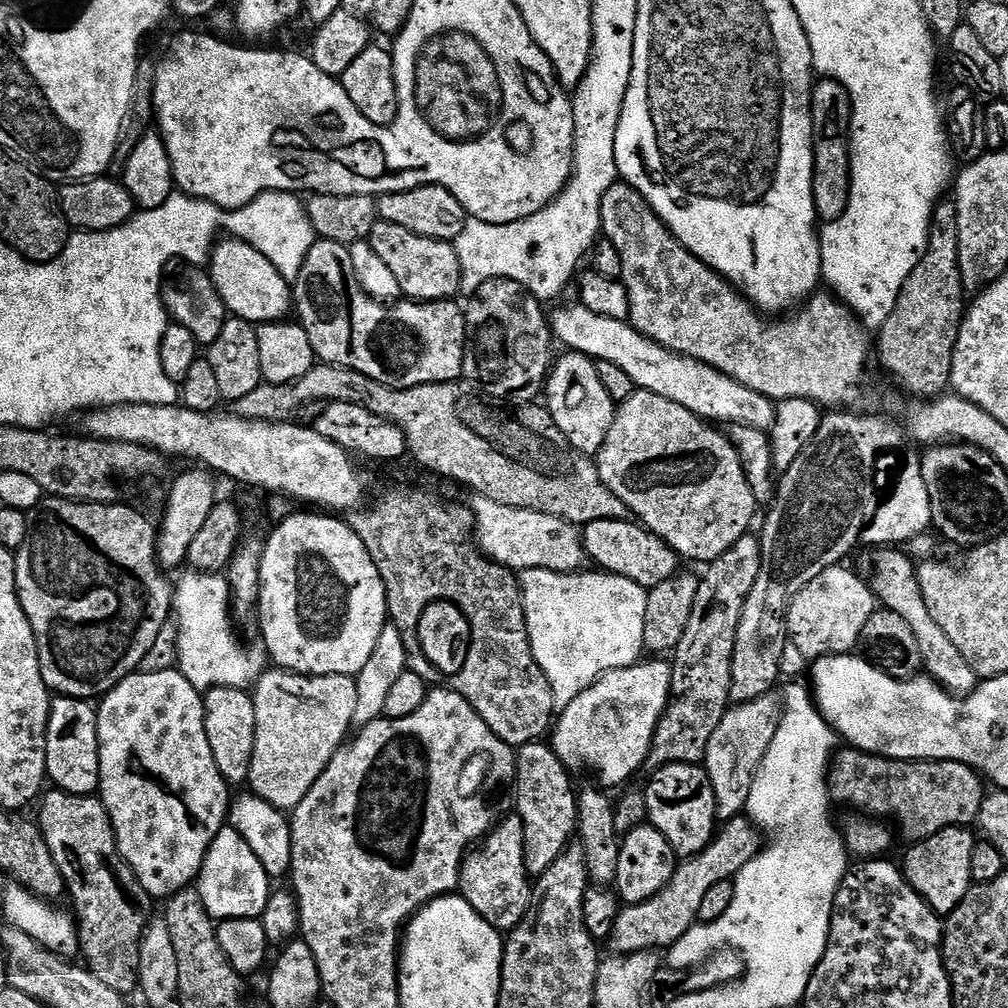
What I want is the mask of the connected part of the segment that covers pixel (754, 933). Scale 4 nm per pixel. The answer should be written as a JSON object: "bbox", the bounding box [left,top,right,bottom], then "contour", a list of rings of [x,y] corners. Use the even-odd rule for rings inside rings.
{"bbox":[670,684,850,984],"contour":[[[792,684],[785,690],[784,696],[782,695],[783,715],[780,718],[780,725],[774,734],[774,742],[770,742],[770,746],[754,774],[754,782],[750,786],[750,798],[746,805],[748,819],[767,835],[769,832],[770,835],[776,837],[773,838],[772,845],[769,848],[767,845],[750,862],[746,862],[746,866],[742,866],[740,873],[735,876],[733,902],[730,903],[729,909],[716,921],[693,924],[692,929],[677,944],[672,945],[670,964],[692,964],[692,960],[700,960],[700,956],[707,956],[708,952],[711,952],[716,945],[731,942],[731,944],[736,944],[736,948],[744,948],[744,956],[748,956],[748,964],[752,964],[752,968],[756,968],[756,964],[768,964],[768,960],[772,960],[772,964],[776,964],[776,976],[800,976],[800,980],[805,980],[808,984],[818,966],[818,962],[822,958],[824,947],[828,944],[828,927],[832,921],[832,903],[836,897],[836,890],[840,886],[840,881],[844,879],[844,873],[850,867],[850,853],[847,844],[844,842],[843,835],[838,831],[838,828],[832,825],[832,820],[828,817],[828,804],[830,805],[828,769],[830,761],[838,748],[838,737],[833,732],[832,727],[824,720],[824,715],[820,712],[820,709],[817,708],[813,693],[807,687],[805,688],[800,684]]]}

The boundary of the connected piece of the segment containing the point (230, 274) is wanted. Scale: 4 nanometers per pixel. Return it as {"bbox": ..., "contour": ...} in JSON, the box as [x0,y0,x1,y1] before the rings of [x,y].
{"bbox":[210,239,294,326],"contour":[[[221,239],[210,253],[210,275],[225,308],[233,317],[259,326],[283,321],[287,317],[284,315],[293,311],[294,292],[289,281],[278,274],[266,254],[254,250],[254,246],[245,240]]]}

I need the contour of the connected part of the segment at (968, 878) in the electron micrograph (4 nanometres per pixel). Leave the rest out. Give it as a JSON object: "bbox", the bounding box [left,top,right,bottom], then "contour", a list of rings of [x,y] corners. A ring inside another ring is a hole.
{"bbox":[902,827,976,918],"contour":[[[967,827],[947,828],[938,834],[934,834],[925,840],[917,840],[911,845],[912,848],[904,856],[904,864],[902,863],[902,871],[904,877],[908,880],[908,885],[916,891],[921,898],[932,907],[932,911],[941,918],[946,918],[953,910],[956,909],[957,901],[947,900],[940,893],[940,883],[943,882],[944,876],[940,871],[945,868],[949,872],[948,880],[952,884],[960,887],[961,893],[969,892],[974,887],[974,879],[972,880],[972,864],[968,860],[948,860],[948,856],[952,856],[955,852],[965,852],[966,855],[972,856],[976,852],[976,840],[971,836]]]}

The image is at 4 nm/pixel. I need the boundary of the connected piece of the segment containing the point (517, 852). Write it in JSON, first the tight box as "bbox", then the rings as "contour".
{"bbox":[459,815,534,930],"contour":[[[519,815],[505,816],[479,847],[469,851],[460,870],[459,891],[497,930],[514,929],[528,919],[534,907],[534,884],[524,861],[524,824]]]}

